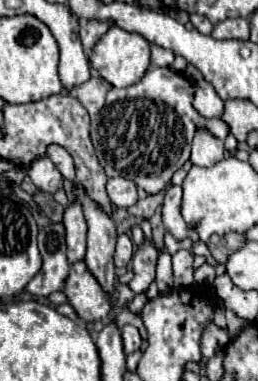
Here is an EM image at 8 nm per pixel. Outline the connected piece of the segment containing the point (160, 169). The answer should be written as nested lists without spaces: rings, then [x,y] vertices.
[[[149,67],[145,77],[137,85],[123,87],[123,89],[113,87],[111,83],[107,83],[101,77],[91,77],[87,83],[71,89],[69,93],[75,99],[79,99],[79,103],[89,111],[91,141],[95,145],[97,157],[99,157],[107,177],[131,179],[151,195],[161,193],[167,187],[167,183],[171,181],[173,173],[177,169],[181,169],[185,161],[189,161],[191,141],[193,141],[197,127],[209,129],[221,141],[229,135],[229,127],[227,127],[227,123],[223,123],[221,117],[205,119],[195,111],[195,107],[193,107],[193,95],[195,95],[193,83],[169,67]]]

